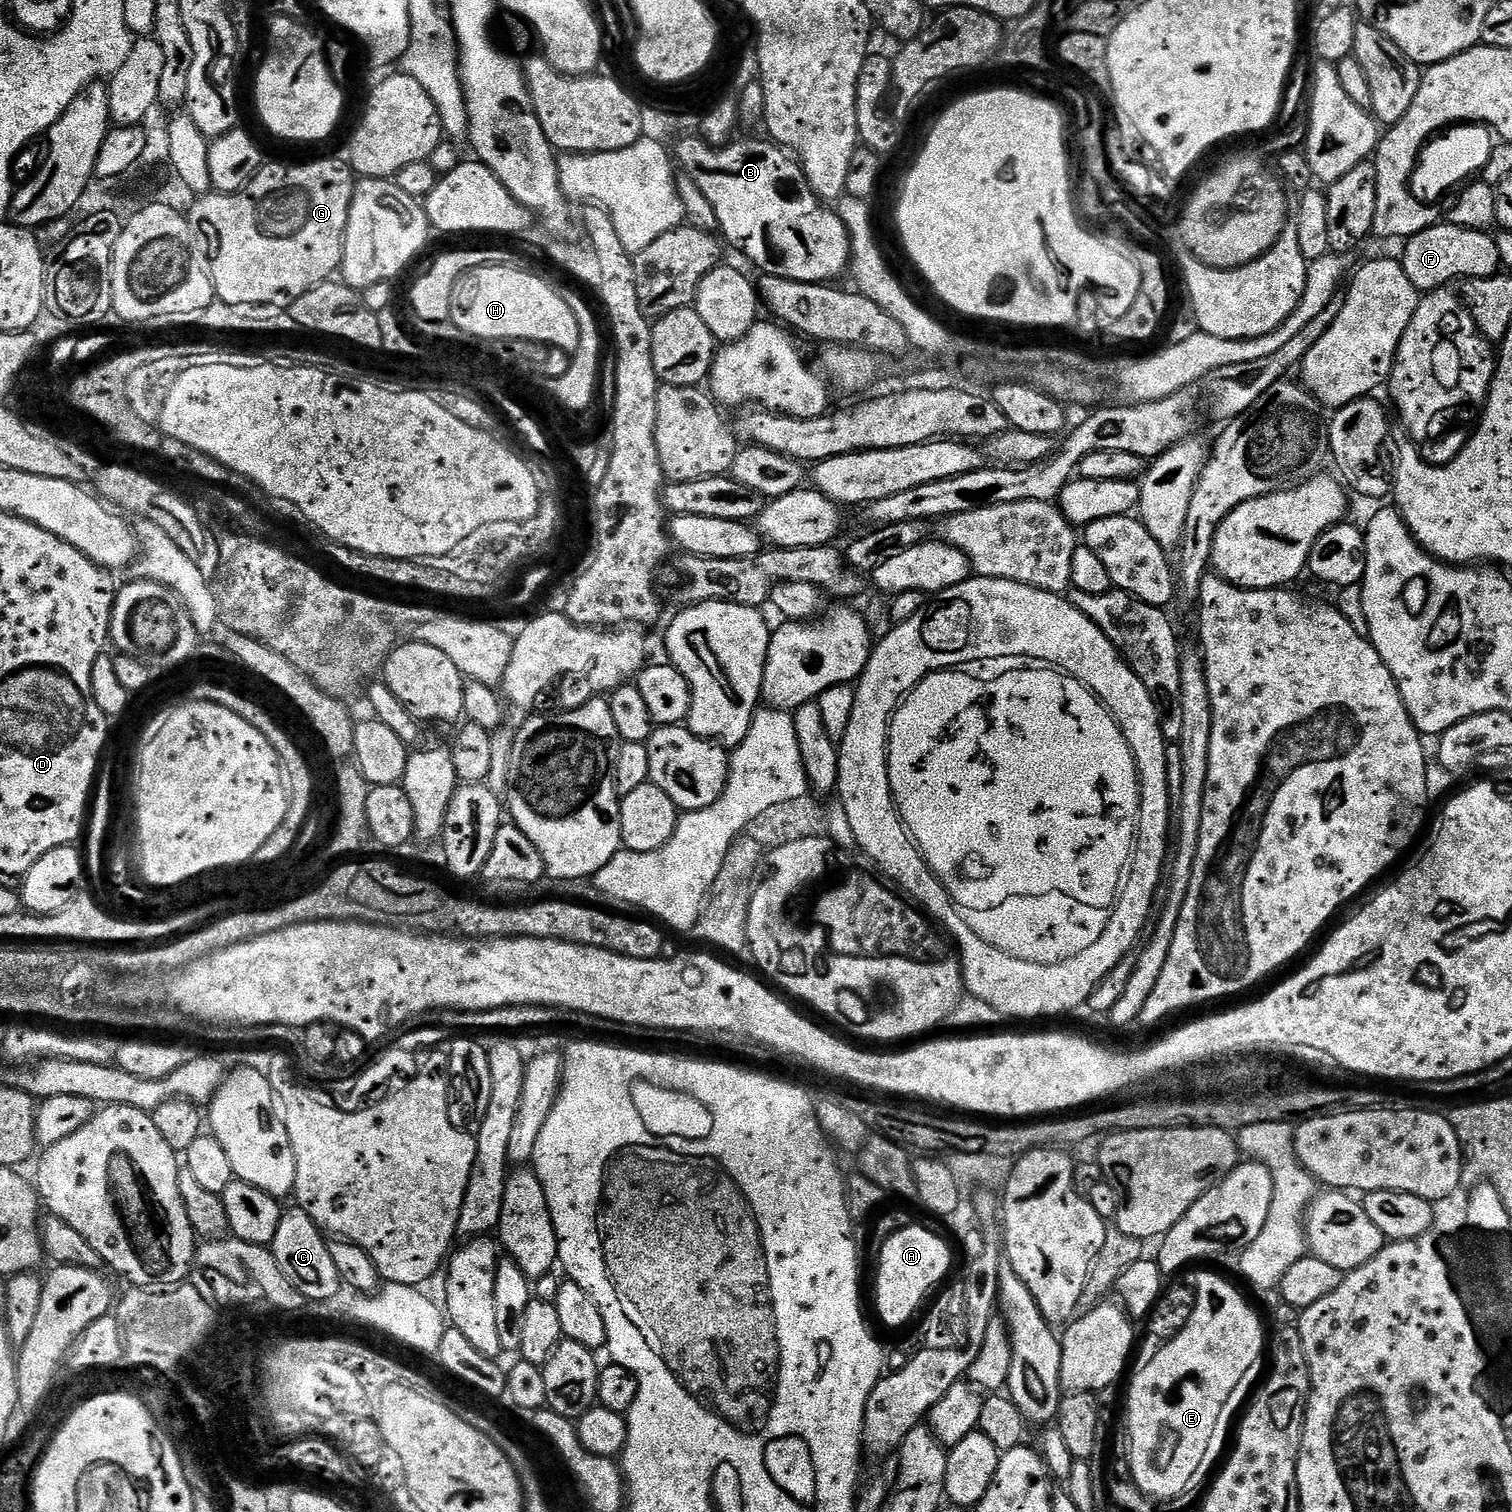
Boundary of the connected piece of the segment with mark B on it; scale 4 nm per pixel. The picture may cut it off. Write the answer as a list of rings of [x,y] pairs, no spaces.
[[[692,134],[674,148],[674,160],[710,202],[725,243],[744,252],[763,275],[811,284],[835,281],[851,263],[845,223],[813,191],[799,163],[781,145],[765,141],[735,139],[717,148]]]

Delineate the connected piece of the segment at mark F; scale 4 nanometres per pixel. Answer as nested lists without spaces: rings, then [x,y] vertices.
[[[1437,222],[1409,236],[1403,248],[1402,263],[1406,278],[1410,278],[1410,282],[1414,282],[1414,286],[1424,294],[1462,280],[1495,276],[1502,268],[1495,235],[1487,231],[1460,228],[1451,222]]]

